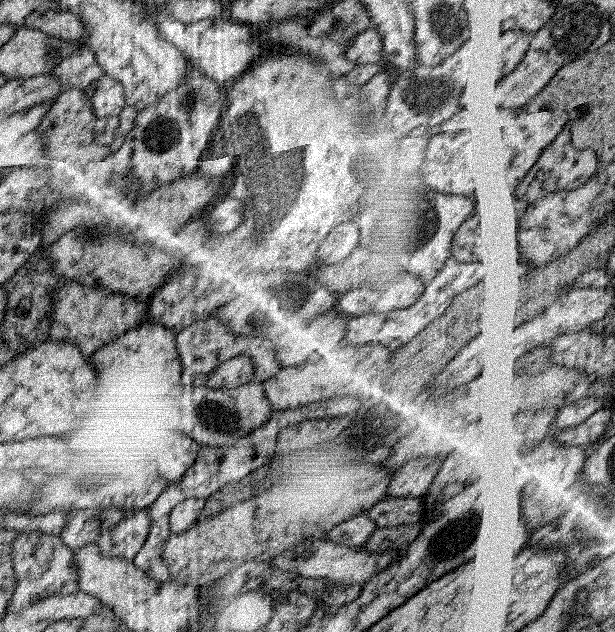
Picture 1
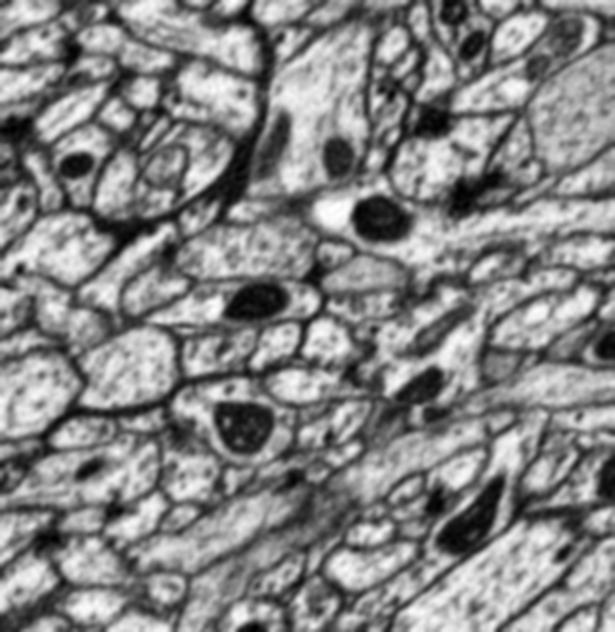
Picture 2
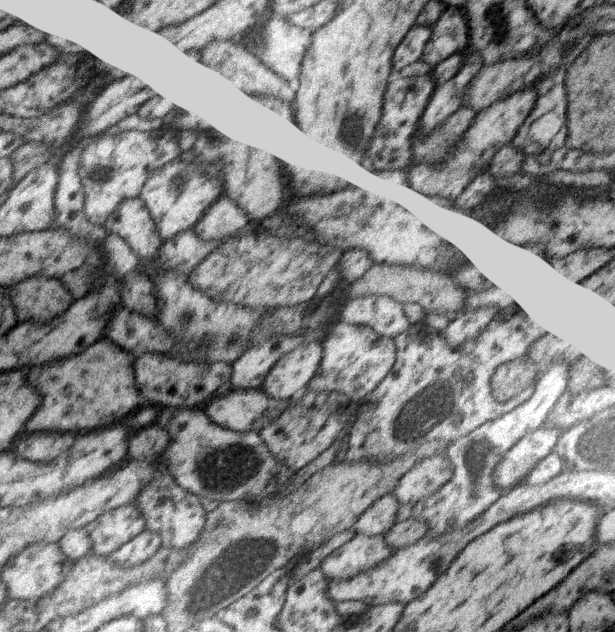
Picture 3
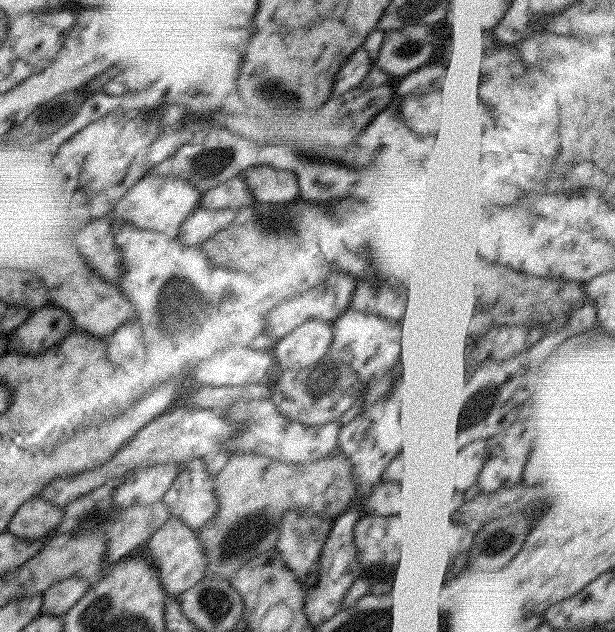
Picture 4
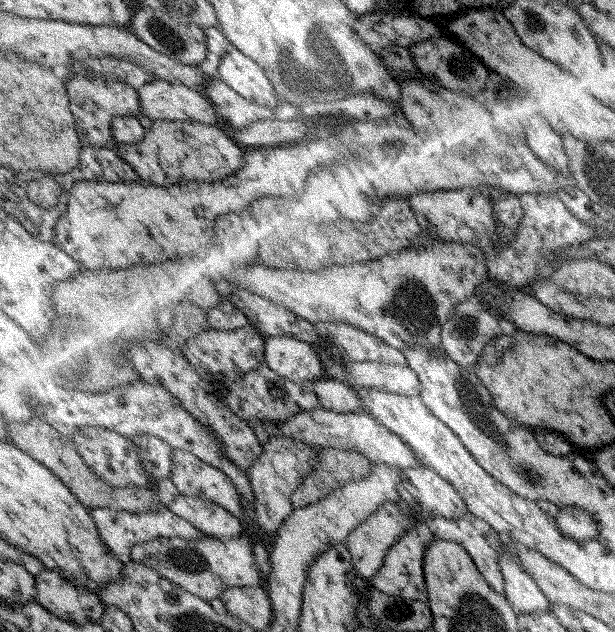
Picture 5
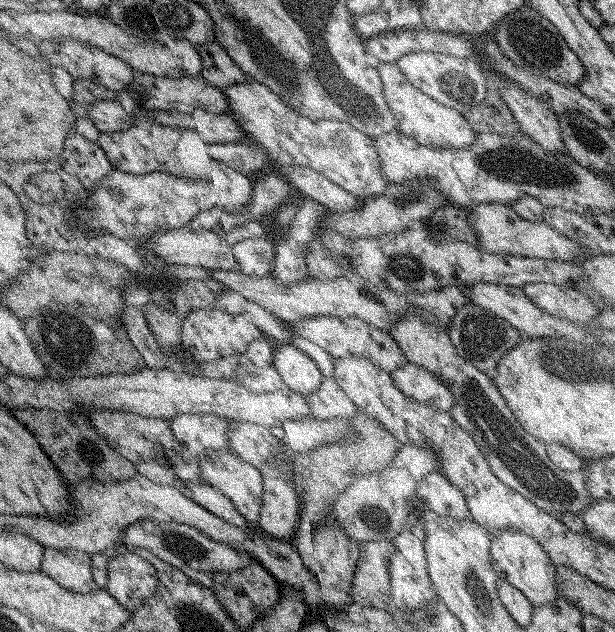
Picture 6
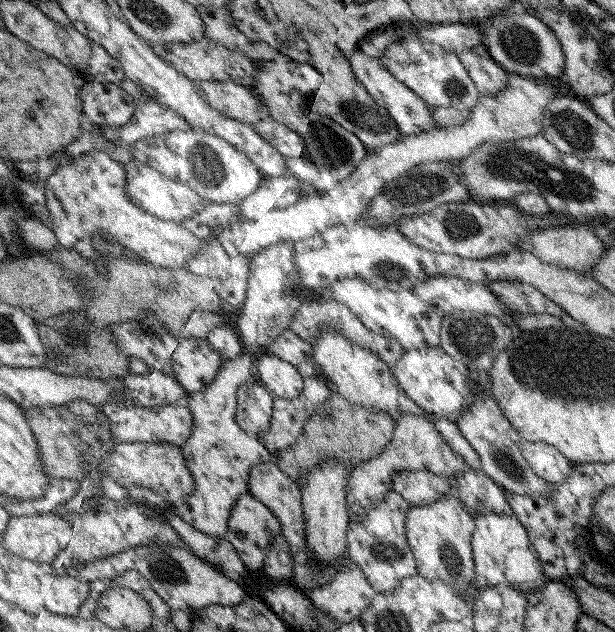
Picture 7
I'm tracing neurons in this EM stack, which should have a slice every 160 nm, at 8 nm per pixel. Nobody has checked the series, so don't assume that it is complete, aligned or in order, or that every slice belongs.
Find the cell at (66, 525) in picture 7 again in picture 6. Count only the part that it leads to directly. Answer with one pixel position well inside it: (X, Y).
(17, 552)

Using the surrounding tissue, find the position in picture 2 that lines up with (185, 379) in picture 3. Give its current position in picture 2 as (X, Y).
(220, 352)

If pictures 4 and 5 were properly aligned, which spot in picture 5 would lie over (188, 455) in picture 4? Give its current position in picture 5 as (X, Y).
(414, 468)

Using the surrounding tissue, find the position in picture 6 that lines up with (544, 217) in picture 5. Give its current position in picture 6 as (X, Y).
(559, 226)

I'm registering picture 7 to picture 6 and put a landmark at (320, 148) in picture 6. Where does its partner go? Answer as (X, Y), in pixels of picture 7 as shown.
(307, 150)

